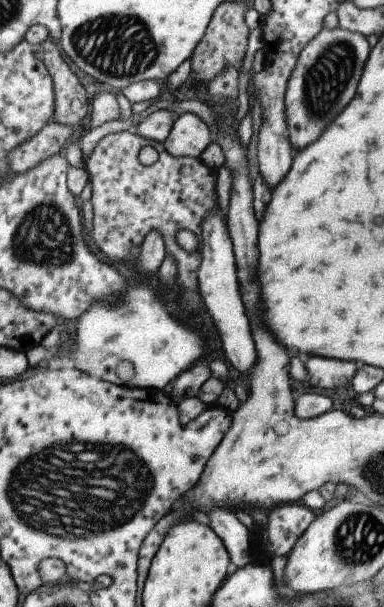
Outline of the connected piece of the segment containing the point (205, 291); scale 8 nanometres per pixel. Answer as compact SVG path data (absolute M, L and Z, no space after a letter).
M215 194L215 208L207 213L201 224L201 263L198 268L198 286L200 286L202 302L206 304L206 312L210 314L210 320L218 332L218 340L220 340L226 360L230 362L232 368L246 372L256 360L256 350L254 350L254 342L252 342L248 322L244 316L244 308L242 308L238 288L236 288L231 240L227 227L224 226L218 212Z

